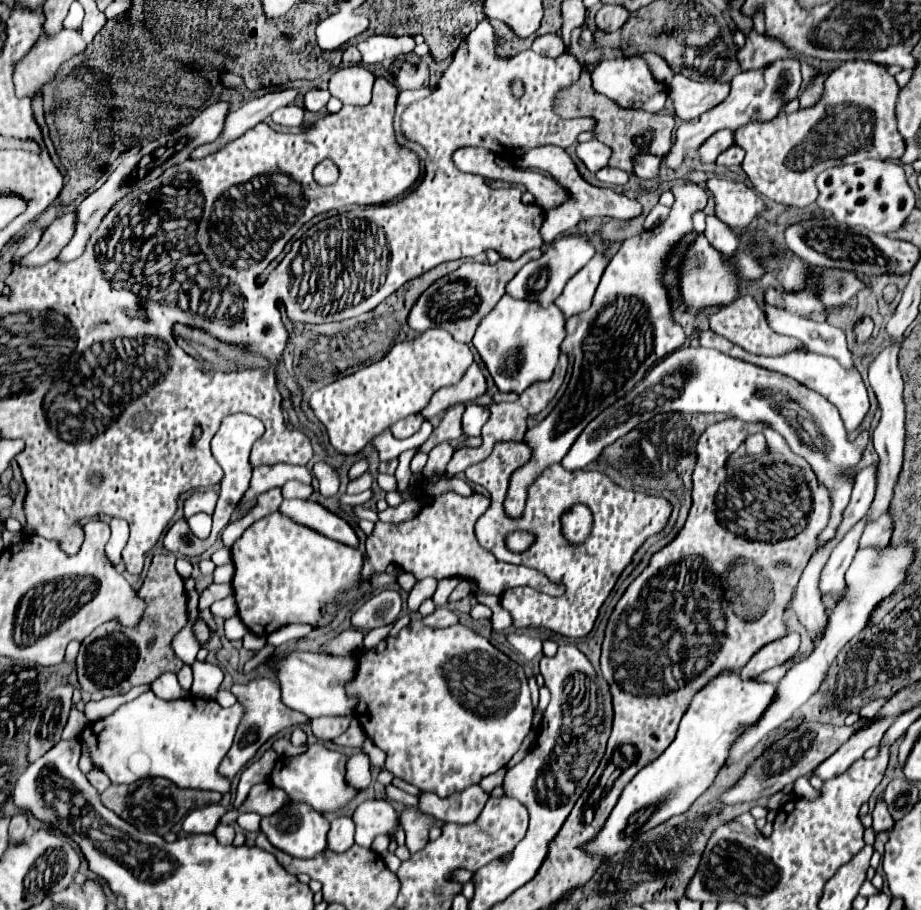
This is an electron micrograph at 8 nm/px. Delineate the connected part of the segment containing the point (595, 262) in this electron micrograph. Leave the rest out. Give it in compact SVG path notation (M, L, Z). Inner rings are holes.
M597 254L593 256L593 260L589 260L585 268L581 268L577 276L573 276L571 282L567 282L563 294L555 300L557 308L563 312L565 318L585 312L591 306L591 300L593 300L593 294L595 294L595 288L599 284L605 264L607 264L605 258Z

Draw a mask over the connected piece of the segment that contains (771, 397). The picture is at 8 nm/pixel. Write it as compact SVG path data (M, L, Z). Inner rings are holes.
M683 346L669 354L653 368L647 378L643 378L631 392L627 392L625 398L619 398L613 406L603 410L595 420L587 424L587 428L579 434L567 456L561 460L561 466L565 470L585 468L587 464L599 458L605 446L625 436L631 428L637 428L639 424L649 422L657 414L667 412L723 412L745 422L771 424L773 430L781 432L791 450L813 466L819 480L831 490L831 524L827 530L823 530L819 544L825 544L833 538L853 488L853 482L841 478L841 474L851 476L851 472L845 472L845 468L859 462L861 452L870 438L869 432L859 430L855 441L847 442L839 410L825 396L803 386L795 378L743 360L735 360L713 348Z

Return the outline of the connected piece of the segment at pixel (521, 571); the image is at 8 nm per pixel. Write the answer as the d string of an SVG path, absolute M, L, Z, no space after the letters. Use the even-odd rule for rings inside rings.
M476 492L468 497L451 493L453 494L429 500L427 506L421 508L413 520L401 524L375 524L373 532L367 536L365 542L367 558L365 558L363 576L371 578L373 572L383 572L389 564L397 564L405 572L415 574L417 580L423 580L427 576L433 576L435 580L455 578L455 576L465 580L475 580L481 594L501 596L505 590L515 586L529 586L549 596L561 596L565 592L563 586L559 588L559 584L547 582L547 578L533 568L503 564L495 560L495 556L477 542L473 526L477 518L489 508L491 504L489 497Z

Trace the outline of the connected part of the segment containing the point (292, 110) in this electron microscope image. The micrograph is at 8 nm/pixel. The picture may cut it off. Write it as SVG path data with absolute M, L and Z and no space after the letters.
M287 104L285 108L279 108L273 112L271 120L275 124L283 124L285 128L299 128L303 124L303 114L305 110L297 104Z

